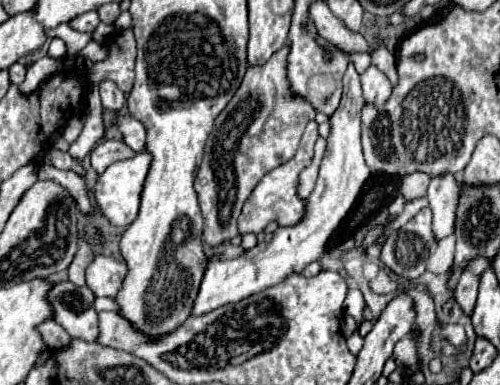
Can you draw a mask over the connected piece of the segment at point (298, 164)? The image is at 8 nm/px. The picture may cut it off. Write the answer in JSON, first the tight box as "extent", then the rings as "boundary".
{"extent":[238,120,318,234],"boundary":[[[312,120],[304,134],[302,134],[302,140],[300,140],[300,146],[294,154],[294,158],[290,158],[288,162],[284,162],[282,166],[270,170],[262,180],[260,184],[256,186],[256,190],[252,192],[252,196],[246,200],[244,208],[242,208],[242,214],[238,218],[238,228],[240,228],[240,234],[246,234],[246,232],[262,232],[270,222],[278,222],[278,226],[294,226],[298,224],[304,214],[306,214],[306,200],[302,200],[298,196],[298,174],[312,162],[312,150],[314,150],[314,142],[318,140],[318,124],[316,120]]]}

